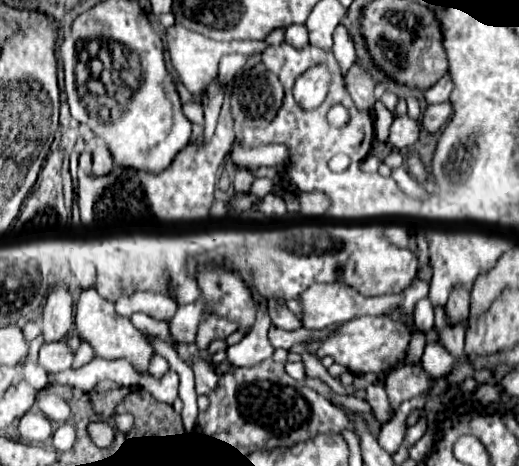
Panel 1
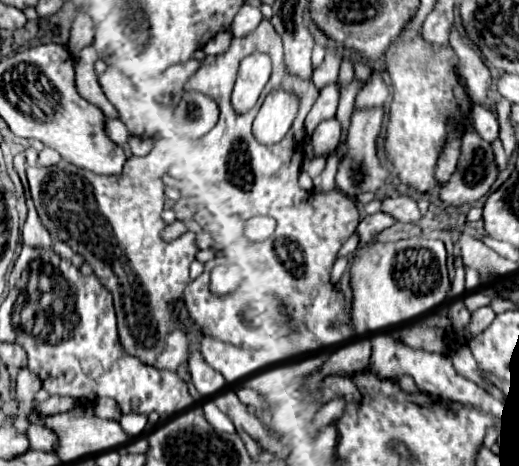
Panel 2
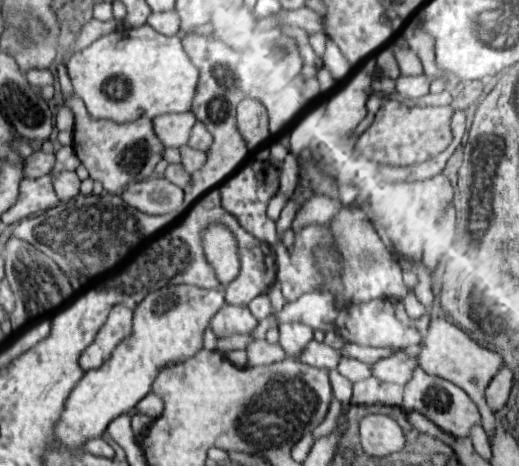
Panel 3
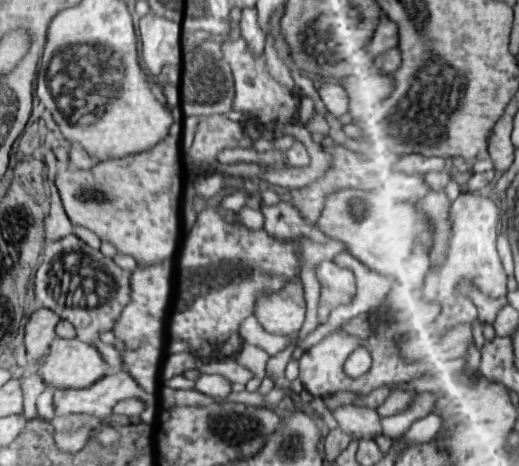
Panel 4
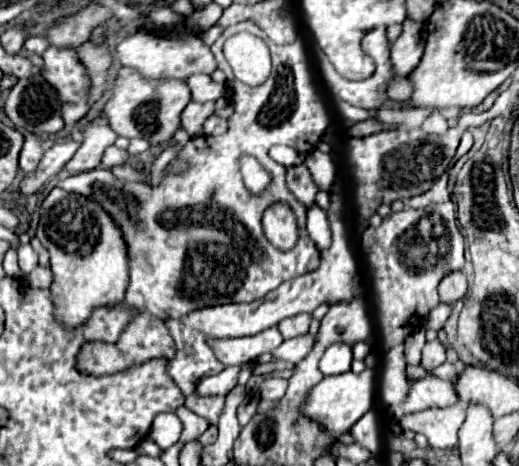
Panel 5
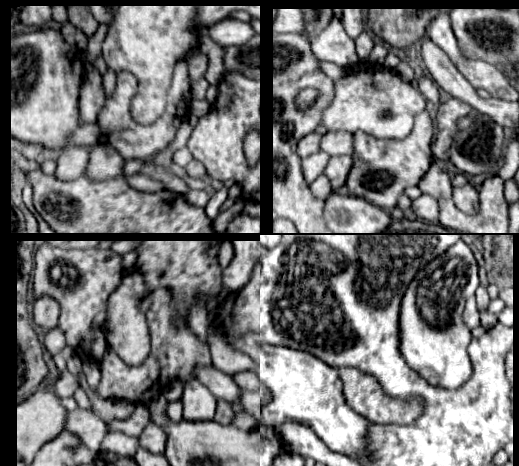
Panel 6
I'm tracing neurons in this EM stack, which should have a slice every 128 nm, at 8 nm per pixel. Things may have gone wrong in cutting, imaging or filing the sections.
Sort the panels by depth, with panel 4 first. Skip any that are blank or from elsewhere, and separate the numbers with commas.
4, 1, 2, 5, 6, 3

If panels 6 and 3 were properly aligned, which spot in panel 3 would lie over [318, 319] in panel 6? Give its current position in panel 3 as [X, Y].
[150, 266]

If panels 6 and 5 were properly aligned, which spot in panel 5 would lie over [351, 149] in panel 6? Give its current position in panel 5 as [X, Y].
[190, 103]

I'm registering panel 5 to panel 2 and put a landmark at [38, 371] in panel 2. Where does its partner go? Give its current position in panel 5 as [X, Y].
[427, 320]

